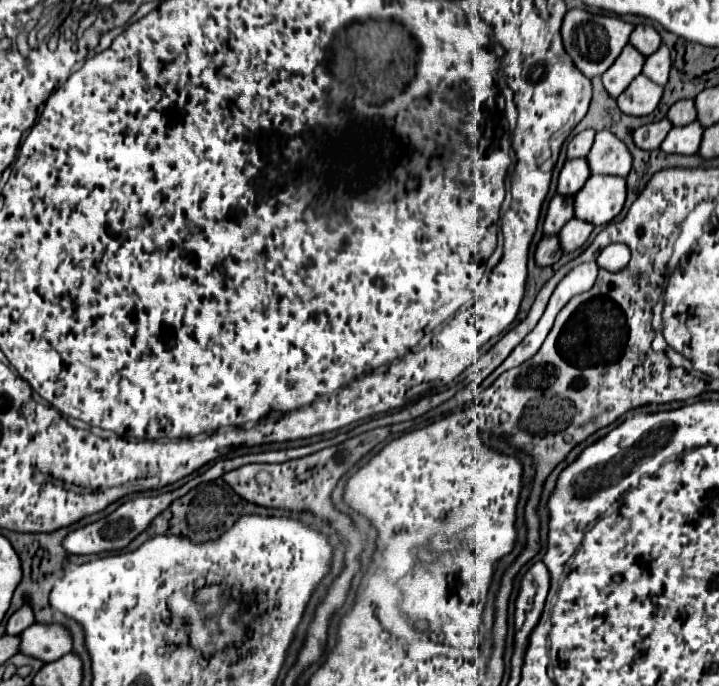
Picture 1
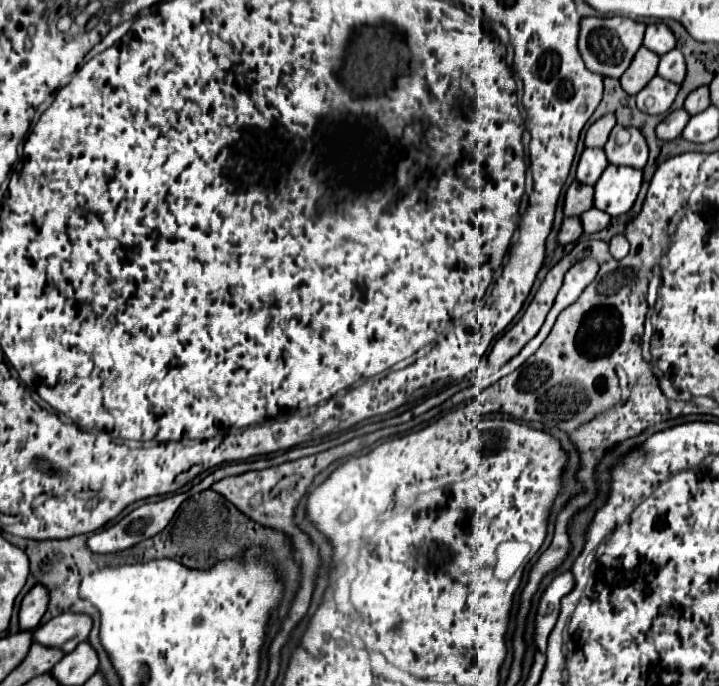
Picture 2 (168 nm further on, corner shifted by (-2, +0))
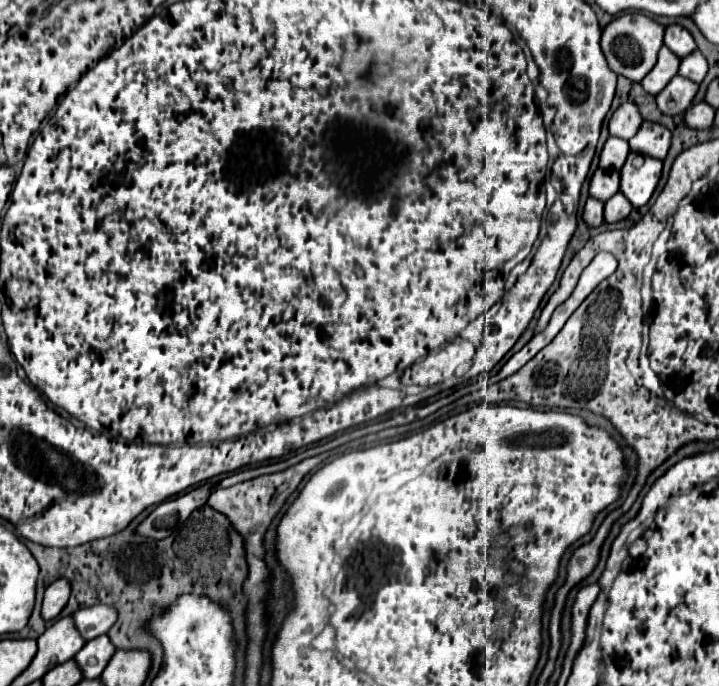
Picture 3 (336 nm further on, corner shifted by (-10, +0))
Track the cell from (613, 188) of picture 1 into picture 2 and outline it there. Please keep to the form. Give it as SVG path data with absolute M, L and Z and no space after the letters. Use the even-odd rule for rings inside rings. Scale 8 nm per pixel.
M608 166L594 186L594 208L600 208L612 218L626 214L638 196L640 184L642 184L642 170L628 168L628 166Z

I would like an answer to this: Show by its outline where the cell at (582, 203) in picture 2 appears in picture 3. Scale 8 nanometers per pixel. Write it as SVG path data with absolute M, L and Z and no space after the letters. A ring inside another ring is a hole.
M598 168L590 180L590 196L598 200L608 200L620 190L620 170L602 170Z

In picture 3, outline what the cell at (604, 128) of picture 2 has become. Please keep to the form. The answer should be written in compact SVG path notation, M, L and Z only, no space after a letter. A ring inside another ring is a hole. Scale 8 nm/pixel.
M624 102L610 120L610 136L618 136L624 140L630 140L640 130L640 124L644 122L640 110L632 102Z

